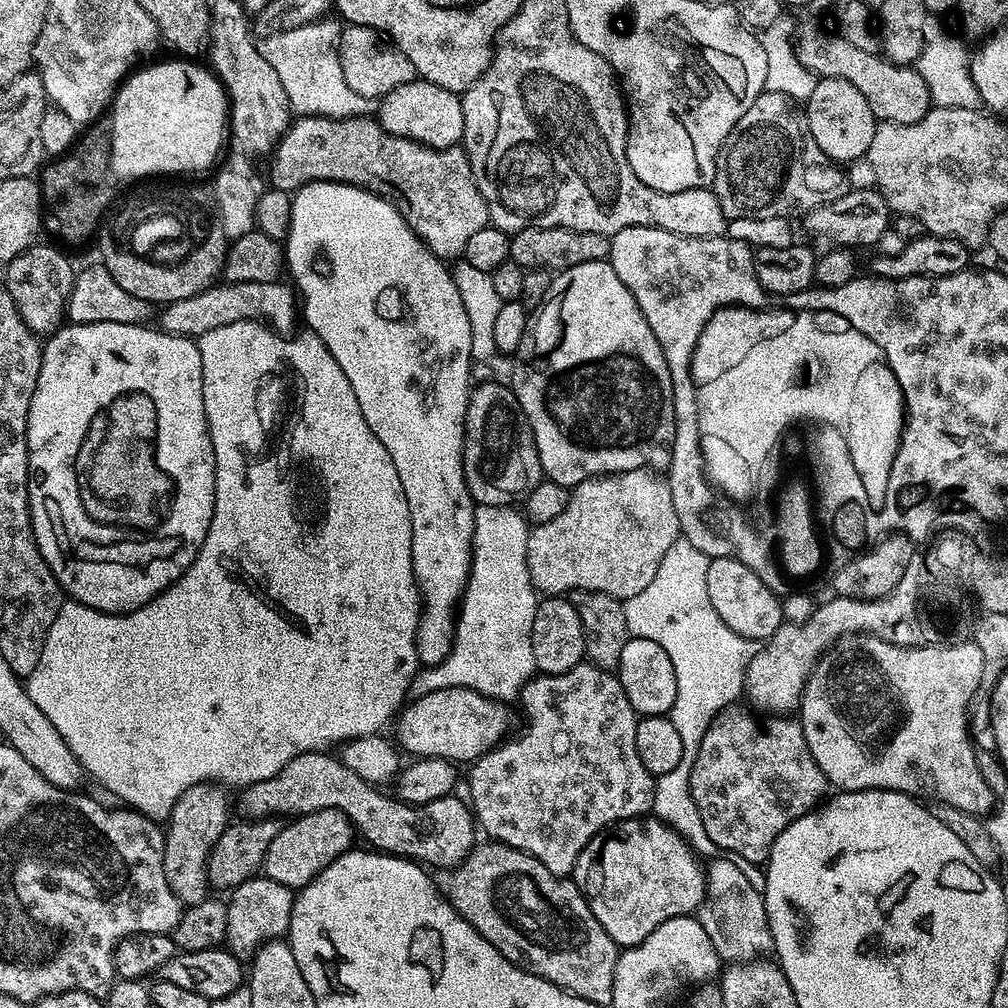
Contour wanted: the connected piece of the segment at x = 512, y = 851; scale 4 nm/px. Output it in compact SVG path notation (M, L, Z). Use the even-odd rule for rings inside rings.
M499 842L487 843L477 843L470 855L451 873L452 881L449 882L448 888L446 887L446 895L448 901L454 906L454 910L463 920L473 924L478 930L478 934L482 934L482 938L486 938L486 942L490 942L499 952L504 953L509 958L521 956L524 959L522 961L523 967L527 971L533 972L533 974L540 976L543 980L549 980L551 984L566 990L571 996L586 998L586 1002L594 1002L597 1006L611 1005L612 995L614 994L614 970L616 969L618 946L612 941L610 934L606 934L606 930L602 930L598 918L594 918L594 914L588 905L588 899L580 893L579 888L576 887L571 879L555 876L550 870L546 870L546 866L542 866L542 862L538 862L538 858Z

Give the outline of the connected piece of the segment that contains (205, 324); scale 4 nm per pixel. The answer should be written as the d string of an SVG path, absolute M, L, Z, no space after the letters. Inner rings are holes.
M217 282L212 287L202 290L202 294L194 294L194 298L182 298L172 304L163 305L158 312L158 327L161 332L172 336L199 338L210 330L218 330L218 326L230 326L230 322L258 320L270 322L276 330L288 330L298 324L298 296L284 282L238 282L229 284Z

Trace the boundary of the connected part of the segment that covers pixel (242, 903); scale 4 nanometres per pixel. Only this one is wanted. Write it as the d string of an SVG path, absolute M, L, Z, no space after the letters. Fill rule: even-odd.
M257 874L252 879L242 882L237 888L231 889L232 900L228 906L228 939L227 947L235 955L248 958L255 953L260 945L268 940L279 940L290 926L292 913L293 889L282 886L282 882L274 882L270 877Z

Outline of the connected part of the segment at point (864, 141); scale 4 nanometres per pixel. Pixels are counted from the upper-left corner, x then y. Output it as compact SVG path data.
M843 78L817 79L813 93L807 98L806 123L808 132L814 138L814 142L834 162L844 160L856 160L867 157L868 147L874 138L878 121L870 110L870 102L862 98L850 82Z

